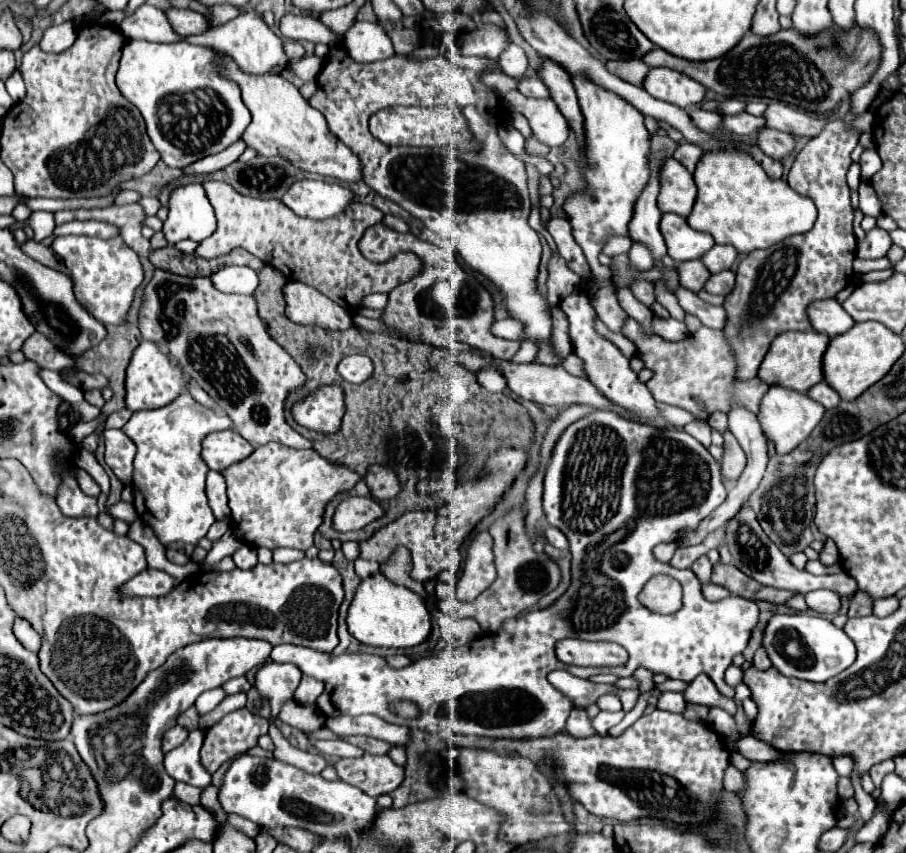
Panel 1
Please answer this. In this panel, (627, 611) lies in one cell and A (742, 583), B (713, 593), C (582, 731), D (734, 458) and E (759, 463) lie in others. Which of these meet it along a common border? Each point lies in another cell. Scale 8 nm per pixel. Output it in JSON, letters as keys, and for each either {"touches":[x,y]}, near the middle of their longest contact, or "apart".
{"A":{"touches":[743,597]},"B":{"touches":[708,599]},"C":{"touches":[567,718]},"D":{"touches":[721,472]},"E":{"touches":[710,513]}}

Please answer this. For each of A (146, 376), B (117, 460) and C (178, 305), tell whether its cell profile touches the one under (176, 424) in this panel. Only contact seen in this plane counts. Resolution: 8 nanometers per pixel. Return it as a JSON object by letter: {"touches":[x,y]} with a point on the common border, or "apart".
{"A":{"touches":[160,407]},"B":{"touches":[135,454]},"C":{"touches":[228,416]}}

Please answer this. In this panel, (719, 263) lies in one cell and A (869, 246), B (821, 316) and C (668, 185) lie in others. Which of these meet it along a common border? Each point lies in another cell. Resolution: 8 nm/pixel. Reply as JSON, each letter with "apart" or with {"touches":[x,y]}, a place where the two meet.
{"A":"apart","B":"apart","C":"apart"}

